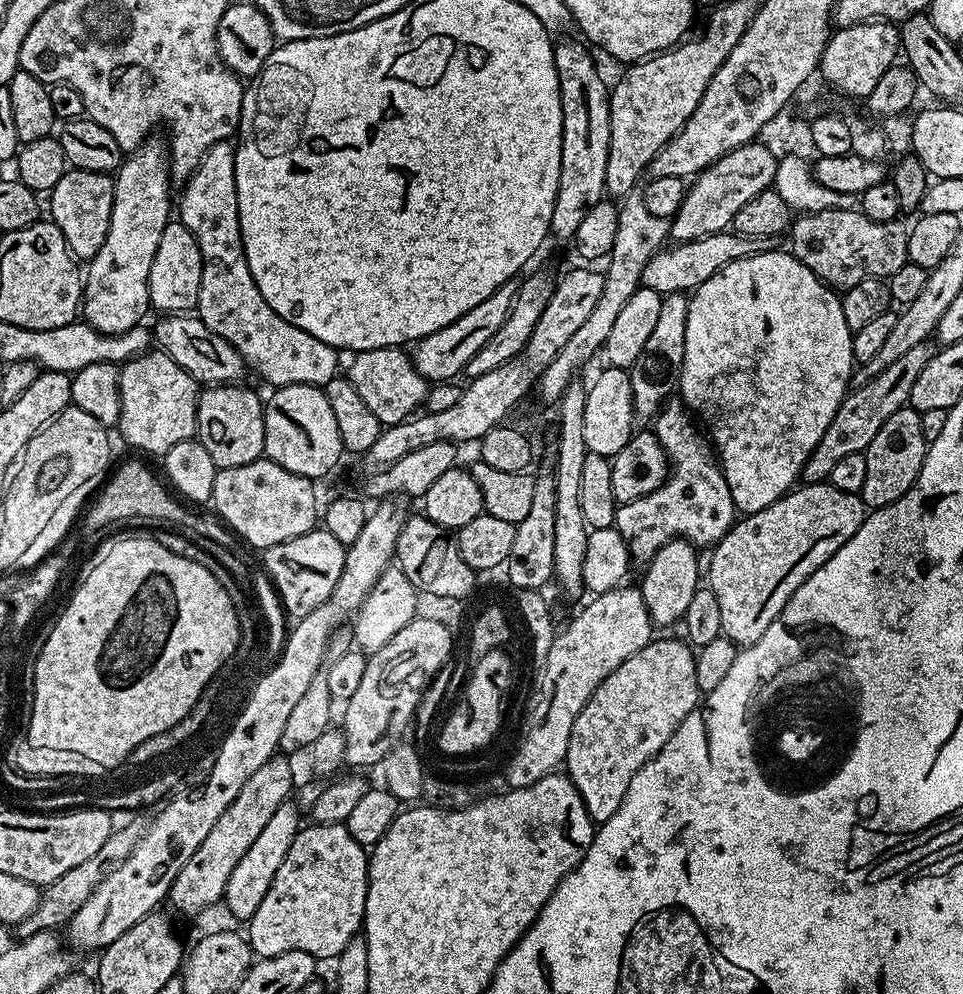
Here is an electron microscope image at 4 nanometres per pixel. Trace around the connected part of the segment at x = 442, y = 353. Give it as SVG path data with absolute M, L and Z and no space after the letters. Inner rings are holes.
M515 279L507 280L498 290L494 290L494 294L490 294L490 298L486 298L486 302L478 302L474 310L450 322L450 326L442 326L442 330L434 330L434 334L426 334L421 340L415 341L410 355L418 374L422 374L429 382L455 381L456 375L460 376L465 371L474 354L486 346L486 342L498 333L498 328L506 321L516 298L517 287Z

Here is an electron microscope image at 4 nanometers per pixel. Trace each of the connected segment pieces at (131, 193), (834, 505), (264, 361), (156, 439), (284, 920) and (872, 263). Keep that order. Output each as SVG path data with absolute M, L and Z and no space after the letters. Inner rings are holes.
M149 143L139 150L132 150L123 157L123 163L114 172L114 206L110 214L110 226L106 230L106 242L102 250L87 261L86 275L82 280L82 316L90 327L113 336L137 327L150 312L148 279L162 230L170 222L168 216L168 184L170 185L170 160L165 149Z
M821 482L793 487L788 495L775 500L766 510L747 513L733 523L732 529L711 549L713 561L706 577L707 587L718 594L722 614L722 633L738 646L758 642L762 634L780 617L781 610L790 602L794 590L830 559L848 539L860 529L866 515L866 505L855 492L838 490L834 485Z
M221 142L210 146L202 158L202 162L192 172L192 177L183 185L184 193L180 196L179 223L185 224L194 234L198 242L198 250L202 254L202 282L198 290L196 308L202 323L218 338L226 338L234 350L244 359L245 365L252 368L265 380L272 384L273 389L291 384L309 384L315 388L323 388L341 371L341 353L331 348L326 342L314 338L314 334L306 334L298 326L286 322L262 298L254 278L250 274L250 266L246 262L244 243L240 233L240 219L238 218L238 194L236 193L236 179L234 178L234 162L236 150L231 143Z
M149 350L119 365L120 423L118 432L132 448L163 454L178 442L196 436L198 384L165 352Z
M344 824L309 825L301 827L294 842L290 842L290 850L286 850L270 890L266 890L266 898L262 898L258 910L247 921L246 939L257 957L302 950L317 961L331 961L361 931L368 893L369 853Z
M856 208L824 209L821 212L800 214L790 225L792 245L790 251L798 262L802 262L833 290L847 290L858 282L869 278L887 278L894 275L902 266L909 263L908 259L908 230L907 223L900 224L899 219L890 222L874 222L866 218L863 212Z

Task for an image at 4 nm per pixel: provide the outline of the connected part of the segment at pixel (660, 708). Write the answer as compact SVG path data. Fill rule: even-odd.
M653 638L646 646L642 646L642 650L638 650L638 654L626 658L626 662L622 662L622 666L618 666L618 670L610 673L600 683L598 690L594 690L594 694L586 702L582 714L578 714L578 719L574 722L574 730L570 730L570 746L566 746L566 758L564 759L566 775L574 782L578 794L582 794L582 802L586 806L590 818L597 825L605 824L610 818L610 814L614 814L614 810L618 810L618 806L622 806L622 798L626 798L630 778L634 778L634 774L638 774L638 770L642 770L642 766L646 762L650 762L656 757L658 750L662 750L662 746L666 746L666 742L676 733L682 721L701 703L702 693L696 681L696 652L683 639L680 640Z

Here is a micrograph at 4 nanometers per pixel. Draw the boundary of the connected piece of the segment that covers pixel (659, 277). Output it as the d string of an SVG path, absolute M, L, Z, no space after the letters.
M731 230L715 232L697 240L687 240L684 244L673 243L671 246L661 248L650 258L650 262L646 262L646 270L642 270L640 283L643 287L661 294L669 292L688 294L698 286L702 286L702 282L706 282L706 278L710 278L730 262L747 256L756 256L759 252L773 251L777 244L777 237L774 236L754 238L753 236L741 236L739 232Z

